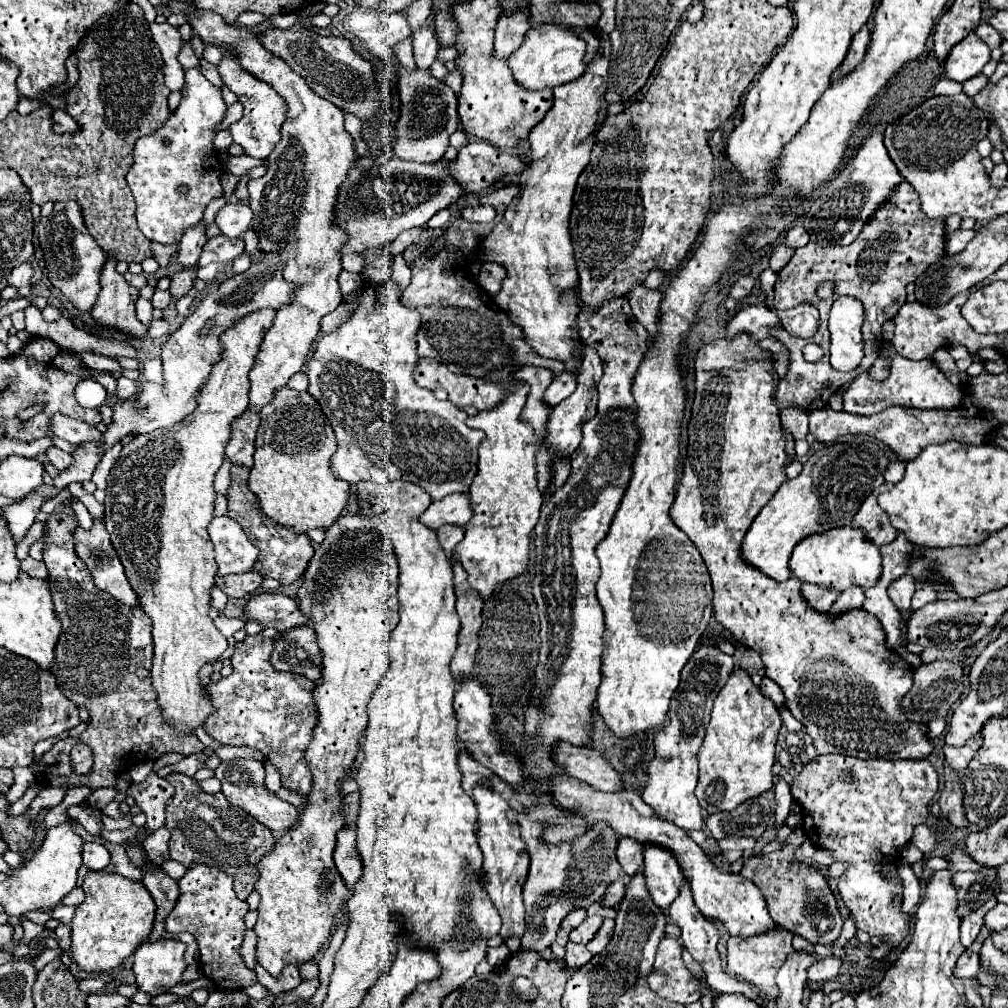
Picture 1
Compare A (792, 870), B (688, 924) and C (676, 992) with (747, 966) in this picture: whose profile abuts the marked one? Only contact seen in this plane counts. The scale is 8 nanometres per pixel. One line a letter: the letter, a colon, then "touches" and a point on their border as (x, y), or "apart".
A: touches (786, 929)
B: touches (748, 981)
C: apart

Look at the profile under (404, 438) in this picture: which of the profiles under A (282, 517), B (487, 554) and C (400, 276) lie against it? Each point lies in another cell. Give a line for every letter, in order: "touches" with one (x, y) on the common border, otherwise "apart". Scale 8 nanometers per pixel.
A: touches (335, 438)
B: touches (477, 449)
C: touches (395, 284)

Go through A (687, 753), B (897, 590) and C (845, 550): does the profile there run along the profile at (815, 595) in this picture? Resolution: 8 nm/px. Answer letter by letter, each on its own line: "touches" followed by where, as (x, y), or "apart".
A: apart
B: apart
C: touches (820, 587)

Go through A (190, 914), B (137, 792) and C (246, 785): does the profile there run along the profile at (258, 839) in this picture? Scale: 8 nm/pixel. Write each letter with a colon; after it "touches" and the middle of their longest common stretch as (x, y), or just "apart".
A: touches (223, 872)
B: touches (169, 799)
C: touches (248, 813)

